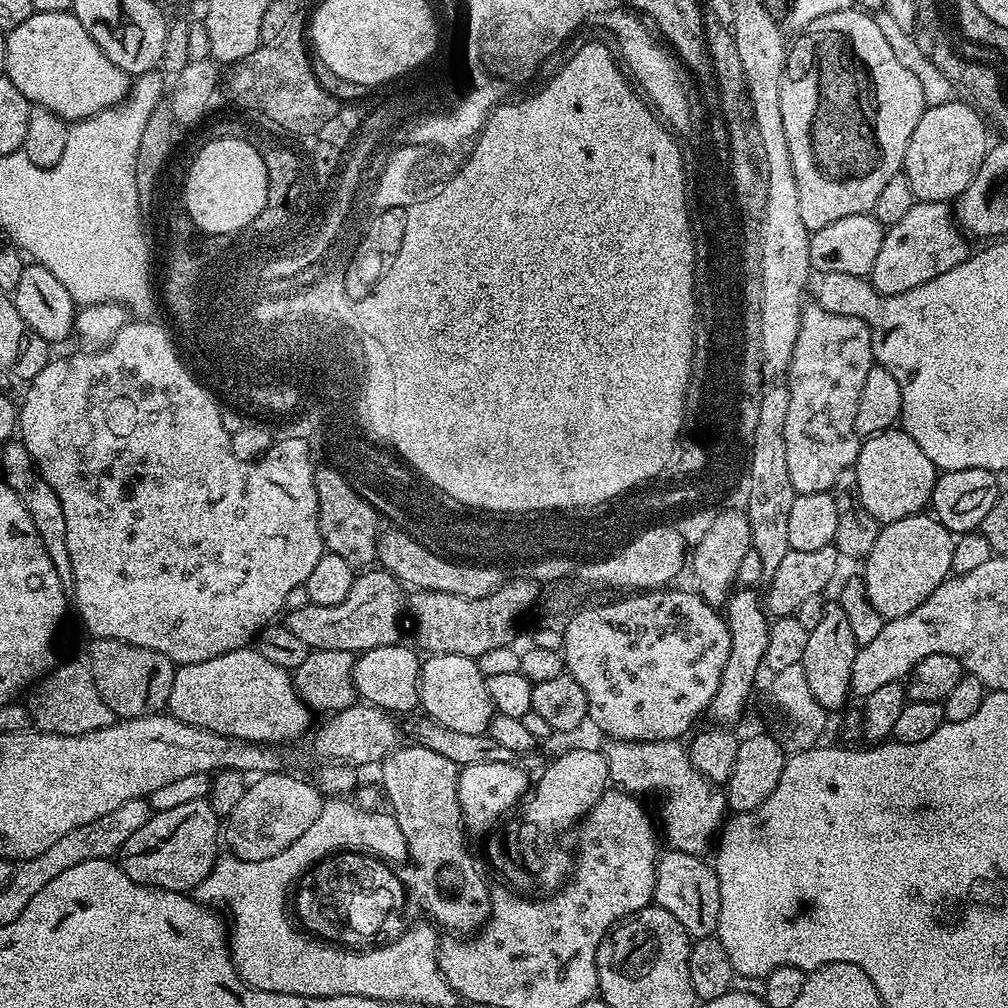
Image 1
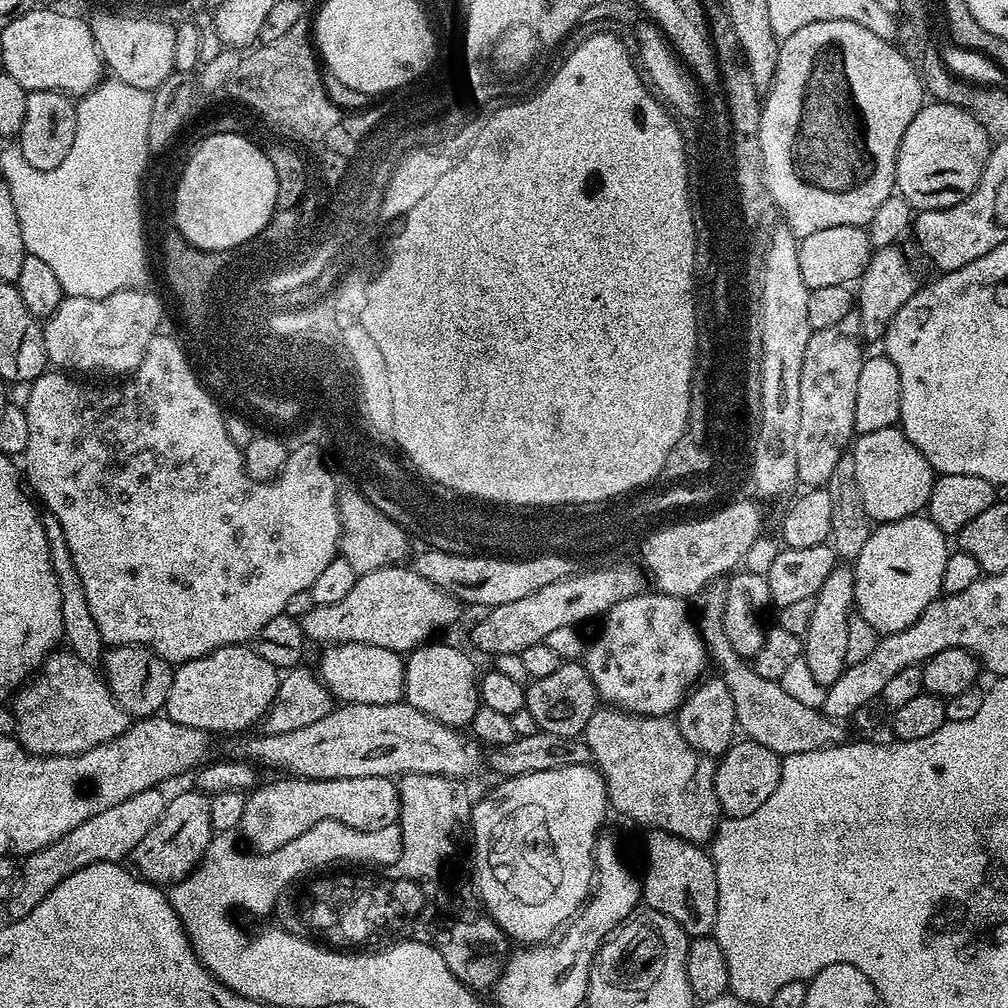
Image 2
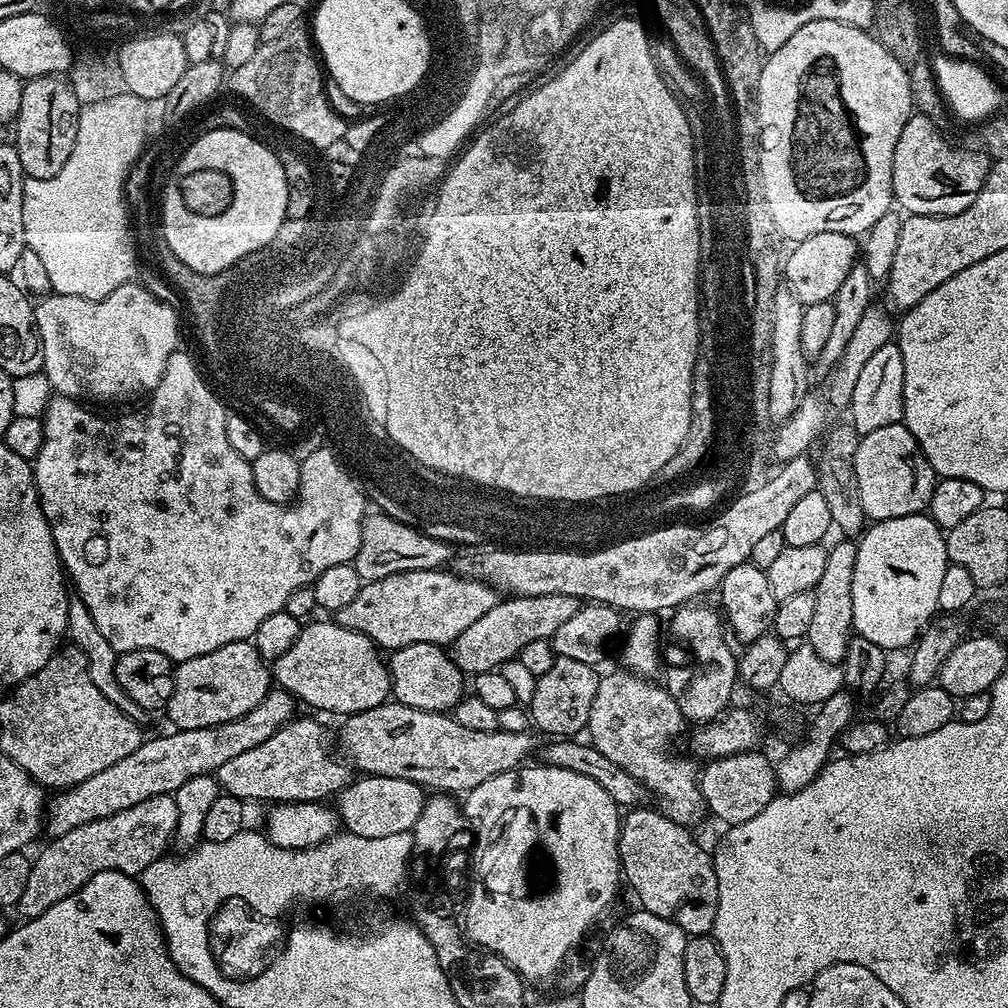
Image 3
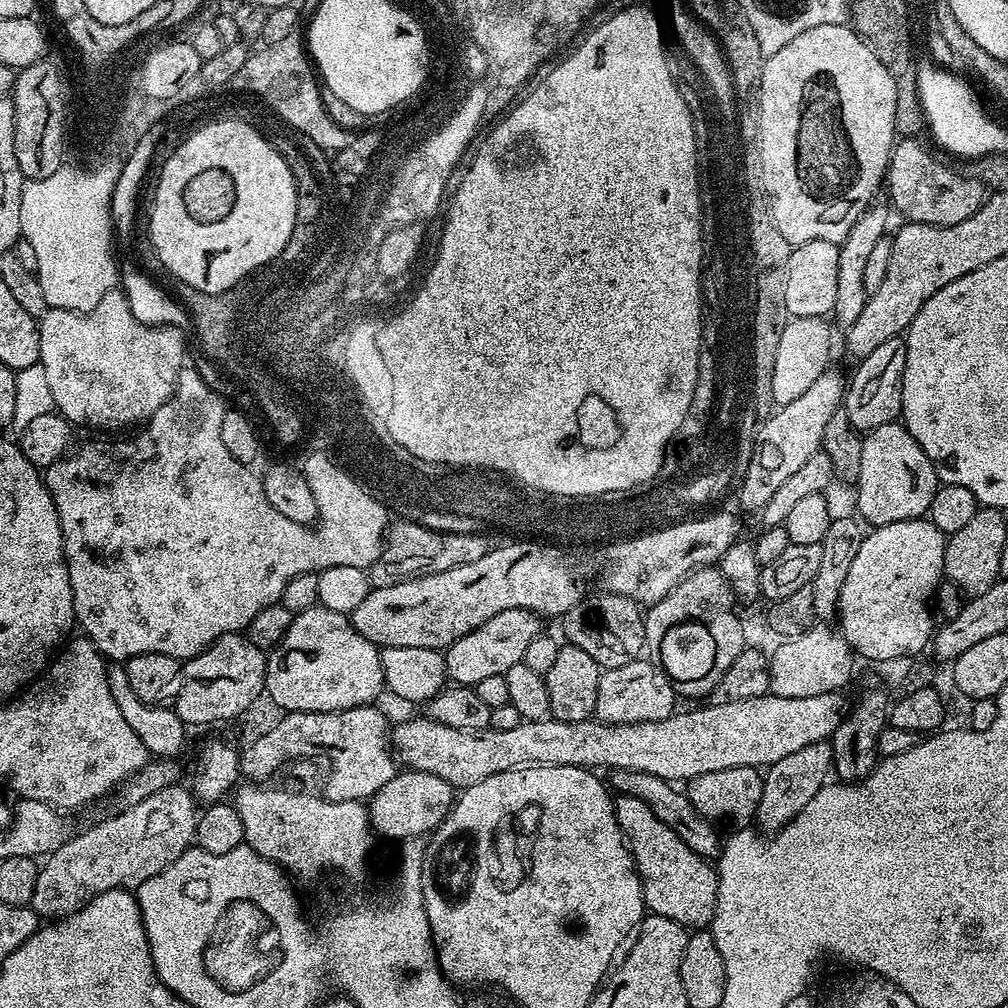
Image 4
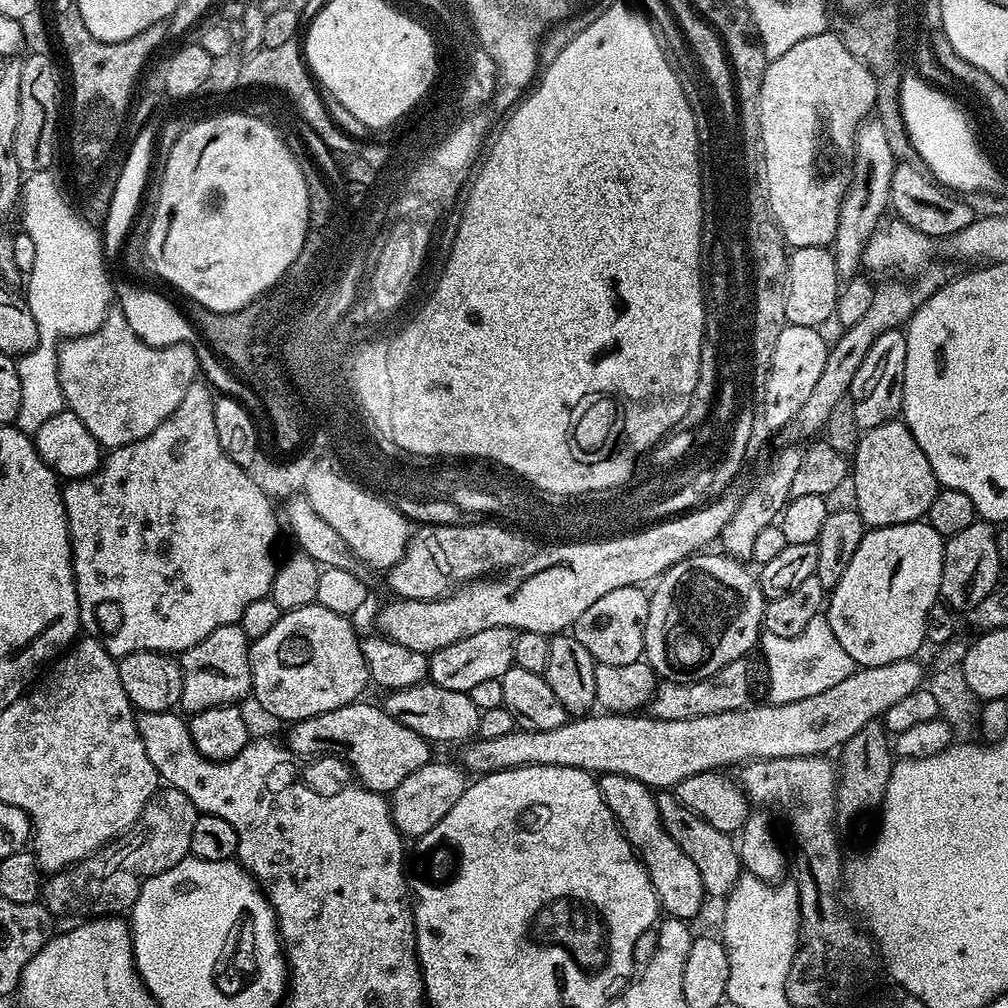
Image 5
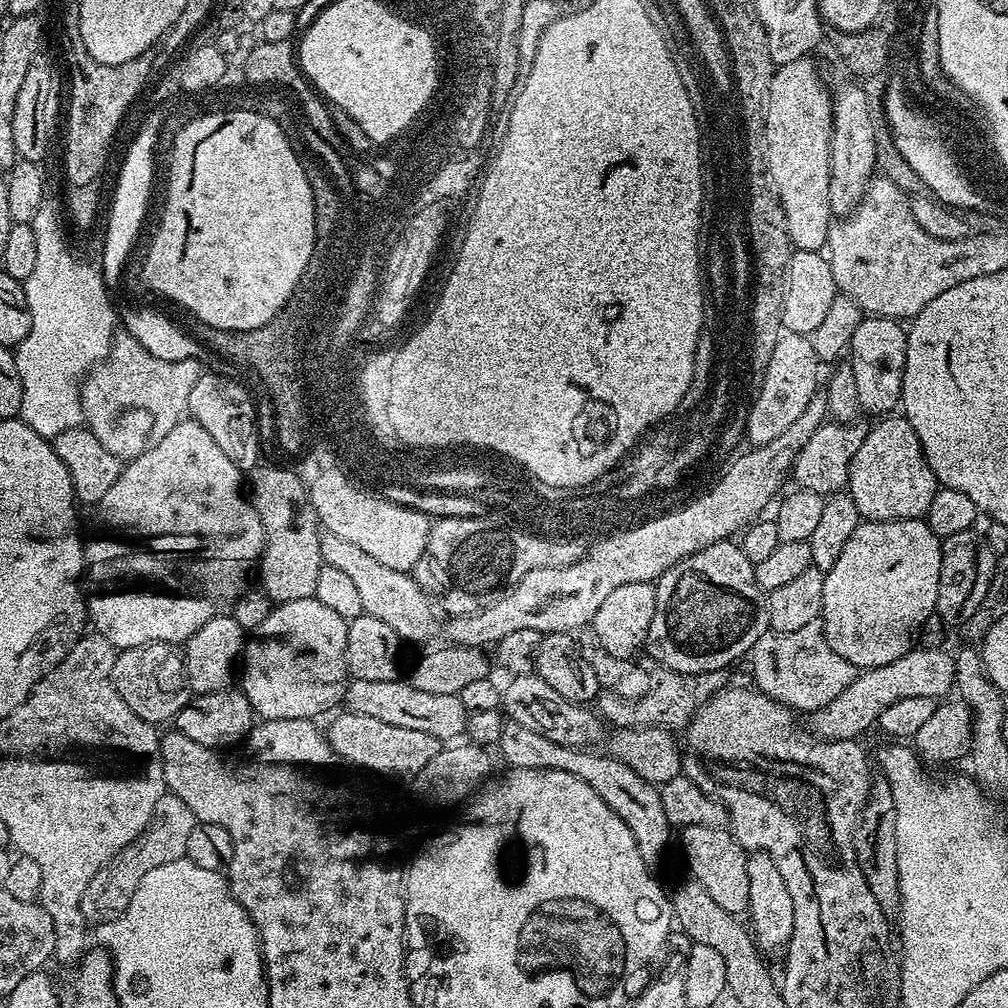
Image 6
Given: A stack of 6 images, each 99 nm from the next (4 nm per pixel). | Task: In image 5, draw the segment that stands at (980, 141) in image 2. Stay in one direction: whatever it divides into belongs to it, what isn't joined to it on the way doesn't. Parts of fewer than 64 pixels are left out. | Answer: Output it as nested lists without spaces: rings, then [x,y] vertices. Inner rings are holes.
[[[912,162],[897,163],[890,182],[890,208],[899,219],[905,220],[914,230],[933,238],[947,238],[958,230],[970,226],[974,219],[971,203],[963,204],[959,195],[939,184],[923,167]]]

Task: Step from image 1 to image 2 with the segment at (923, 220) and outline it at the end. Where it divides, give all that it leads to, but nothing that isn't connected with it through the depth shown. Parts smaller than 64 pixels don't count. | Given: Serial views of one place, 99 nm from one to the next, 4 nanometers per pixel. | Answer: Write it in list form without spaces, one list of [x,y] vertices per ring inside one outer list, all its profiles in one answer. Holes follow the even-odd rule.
[[[893,246],[873,251],[864,273],[860,275],[858,287],[854,292],[854,304],[855,307],[860,307],[858,315],[864,339],[868,342],[880,342],[883,341],[894,314],[898,314],[898,310],[902,310],[902,306],[906,306],[906,302],[910,302],[910,298],[914,298],[916,291],[922,287],[922,279],[920,280],[919,274],[912,269],[907,254],[900,246]]]

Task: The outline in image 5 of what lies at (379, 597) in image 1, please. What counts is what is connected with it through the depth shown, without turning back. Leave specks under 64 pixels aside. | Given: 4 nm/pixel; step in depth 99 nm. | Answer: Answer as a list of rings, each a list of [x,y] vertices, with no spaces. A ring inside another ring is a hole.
[[[721,495],[701,507],[649,523],[643,530],[630,532],[627,536],[619,536],[613,540],[552,542],[547,546],[540,546],[544,548],[538,549],[533,556],[532,553],[525,555],[519,564],[515,564],[503,574],[459,585],[451,594],[439,596],[437,600],[389,599],[389,604],[376,616],[376,624],[380,627],[377,629],[400,646],[407,646],[410,650],[425,654],[437,652],[450,646],[450,642],[470,638],[470,634],[479,634],[481,630],[490,630],[496,626],[506,626],[520,632],[563,633],[571,629],[575,621],[604,594],[609,594],[618,587],[647,585],[647,580],[655,581],[687,556],[703,553],[707,544],[715,545],[736,510],[737,501],[731,500],[729,496]]]

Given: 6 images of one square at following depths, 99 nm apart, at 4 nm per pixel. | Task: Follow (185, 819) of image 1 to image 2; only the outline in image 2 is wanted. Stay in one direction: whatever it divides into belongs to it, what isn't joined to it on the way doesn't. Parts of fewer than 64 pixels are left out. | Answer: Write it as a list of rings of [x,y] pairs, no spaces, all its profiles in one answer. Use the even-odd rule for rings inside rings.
[[[195,790],[180,792],[165,803],[162,818],[158,818],[150,834],[132,851],[130,860],[136,863],[135,871],[143,879],[157,886],[171,886],[196,869],[213,835],[209,797]]]

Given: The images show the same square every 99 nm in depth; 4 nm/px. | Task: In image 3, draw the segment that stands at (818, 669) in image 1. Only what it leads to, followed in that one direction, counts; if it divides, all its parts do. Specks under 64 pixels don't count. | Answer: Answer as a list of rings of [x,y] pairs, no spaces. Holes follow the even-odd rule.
[[[840,538],[836,545],[831,545],[826,554],[826,567],[818,586],[812,589],[814,594],[814,615],[810,621],[810,630],[806,637],[807,647],[818,654],[818,658],[826,658],[826,662],[840,664],[846,654],[846,646],[854,634],[852,615],[854,614],[854,562],[858,558],[857,541],[852,538]]]

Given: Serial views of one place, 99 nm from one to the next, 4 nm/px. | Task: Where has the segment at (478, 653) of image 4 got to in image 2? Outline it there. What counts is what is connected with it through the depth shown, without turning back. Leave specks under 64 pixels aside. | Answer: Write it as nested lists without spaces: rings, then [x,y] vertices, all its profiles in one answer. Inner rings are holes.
[[[635,563],[616,564],[613,568],[596,568],[593,572],[580,572],[563,576],[550,586],[542,586],[542,590],[534,590],[534,594],[526,594],[526,598],[518,598],[518,602],[506,602],[497,608],[489,608],[483,613],[484,617],[472,628],[472,644],[480,652],[489,652],[492,658],[502,654],[514,654],[526,650],[526,646],[543,644],[547,635],[562,627],[583,626],[587,620],[603,617],[618,602],[631,596],[638,596],[646,588],[646,576]]]

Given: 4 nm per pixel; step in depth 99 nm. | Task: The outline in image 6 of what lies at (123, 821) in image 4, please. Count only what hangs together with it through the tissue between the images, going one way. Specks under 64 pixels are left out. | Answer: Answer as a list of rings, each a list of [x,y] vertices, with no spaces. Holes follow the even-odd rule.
[[[165,794],[158,806],[154,806],[154,814],[142,835],[122,849],[105,868],[98,870],[94,878],[90,878],[90,886],[86,886],[86,894],[82,894],[80,903],[85,918],[99,926],[123,914],[126,906],[130,906],[130,898],[134,898],[134,890],[138,890],[138,882],[142,882],[142,874],[146,874],[146,870],[185,859],[186,841],[190,839],[190,830],[194,830],[197,822],[196,815],[190,806],[186,806],[186,802],[182,802],[182,798]]]

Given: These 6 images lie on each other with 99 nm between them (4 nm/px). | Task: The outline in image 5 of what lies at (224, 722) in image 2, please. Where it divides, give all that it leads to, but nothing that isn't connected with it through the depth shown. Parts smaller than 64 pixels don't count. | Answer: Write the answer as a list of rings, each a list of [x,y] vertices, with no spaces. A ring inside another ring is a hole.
[[[227,624],[218,626],[218,630],[202,638],[198,646],[187,648],[178,660],[184,674],[179,707],[185,713],[191,714],[223,704],[239,705],[240,700],[249,699],[252,691],[249,647],[248,635],[241,630],[239,624]]]

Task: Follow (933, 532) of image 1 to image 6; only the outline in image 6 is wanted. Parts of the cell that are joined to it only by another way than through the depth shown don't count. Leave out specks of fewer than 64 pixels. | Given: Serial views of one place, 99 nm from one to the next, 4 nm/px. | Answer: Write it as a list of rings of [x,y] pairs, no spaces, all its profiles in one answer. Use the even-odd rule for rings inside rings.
[[[920,518],[914,520],[862,522],[856,527],[854,534],[850,534],[850,542],[846,542],[846,546],[842,546],[842,554],[838,554],[838,562],[834,562],[834,566],[824,577],[824,593],[822,594],[824,611],[822,613],[822,619],[824,622],[826,642],[830,642],[830,650],[835,650],[837,654],[842,654],[842,658],[846,658],[846,662],[850,662],[857,670],[886,666],[890,662],[902,658],[902,654],[909,652],[913,647],[914,637],[919,633],[920,627],[926,622],[926,618],[930,618],[936,610],[938,574],[942,570],[941,543],[941,537],[935,536],[930,530],[928,523]]]

